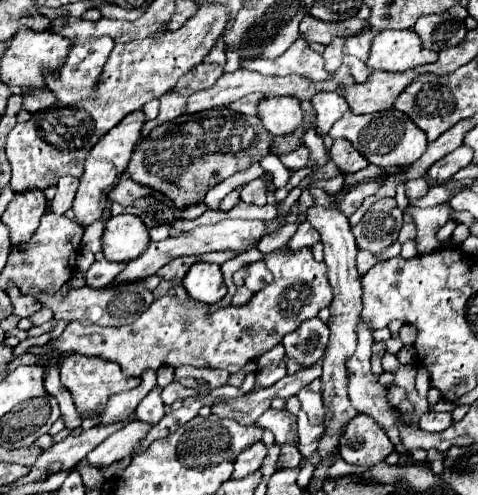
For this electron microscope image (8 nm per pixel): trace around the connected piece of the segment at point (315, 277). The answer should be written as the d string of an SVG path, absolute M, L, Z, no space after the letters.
M280 248L280 250L266 256L266 266L274 276L272 284L268 284L266 288L256 292L254 298L244 306L228 304L224 308L212 310L210 304L198 302L196 298L188 296L184 302L180 302L178 296L164 294L164 296L156 298L154 304L146 312L142 312L132 324L118 326L118 328L106 328L106 326L94 326L94 324L84 326L80 322L70 322L66 326L66 330L60 334L60 338L56 338L56 342L48 342L46 346L40 346L40 348L30 348L28 352L48 354L48 352L56 350L56 352L62 352L62 354L80 352L80 354L88 354L88 356L100 356L100 358L118 362L122 366L124 374L128 374L128 376L140 376L148 368L152 368L152 370L158 370L162 366L178 368L178 366L184 366L184 364L190 364L190 366L196 366L196 368L204 368L204 366L208 366L208 368L226 368L230 374L234 374L248 360L252 360L258 354L262 354L262 352L270 350L272 346L276 346L284 338L284 334L296 330L296 326L302 320L308 320L308 318L316 316L322 308L330 306L332 300L334 300L334 290L332 290L332 286L328 282L328 276L326 276L328 266L324 262L316 262L312 258L310 248L302 248L298 252L290 252L286 248Z

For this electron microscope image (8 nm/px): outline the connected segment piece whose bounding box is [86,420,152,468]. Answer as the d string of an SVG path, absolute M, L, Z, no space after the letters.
M136 420L128 422L124 426L124 430L118 430L116 434L106 438L96 450L92 450L86 456L86 462L94 468L104 468L104 466L110 466L112 462L118 462L118 460L130 456L136 442L140 442L144 432L148 432L150 428L152 426L144 426L142 422L136 422Z

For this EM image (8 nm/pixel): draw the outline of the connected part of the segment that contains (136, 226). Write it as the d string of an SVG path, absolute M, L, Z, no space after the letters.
M118 214L106 222L102 252L108 260L130 262L148 248L150 236L146 224L136 214Z

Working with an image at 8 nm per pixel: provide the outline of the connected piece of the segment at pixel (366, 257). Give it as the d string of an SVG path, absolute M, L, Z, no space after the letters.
M359 249L356 258L356 268L360 277L363 277L368 270L378 263L378 260L371 252Z

